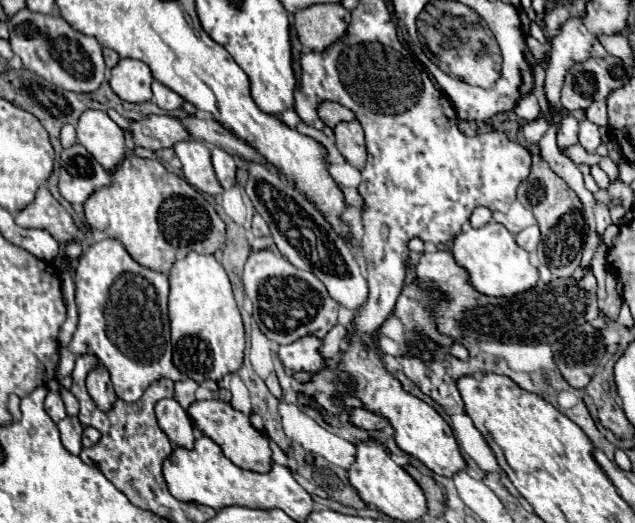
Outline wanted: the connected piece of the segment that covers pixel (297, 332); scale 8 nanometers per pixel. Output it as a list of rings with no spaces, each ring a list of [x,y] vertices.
[[[272,248],[252,252],[244,268],[244,292],[252,300],[256,320],[262,334],[276,344],[292,344],[304,336],[324,338],[338,318],[338,304],[328,294],[326,286],[308,270],[294,268]]]

